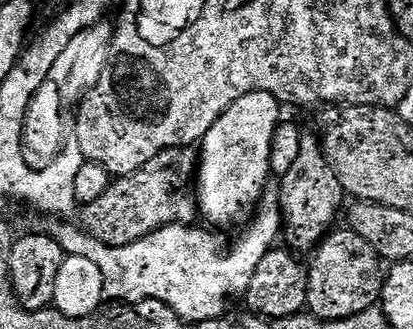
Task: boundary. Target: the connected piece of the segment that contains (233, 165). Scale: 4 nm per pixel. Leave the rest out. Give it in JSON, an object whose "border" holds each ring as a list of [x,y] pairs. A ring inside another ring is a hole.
{"border":[[[244,95],[244,99],[236,99],[236,103],[232,103],[232,107],[228,107],[228,111],[224,111],[216,123],[212,123],[212,131],[208,131],[208,135],[202,138],[200,156],[196,161],[196,209],[200,217],[207,221],[207,226],[215,225],[218,229],[230,229],[233,225],[242,227],[253,218],[267,188],[266,177],[271,176],[270,148],[272,135],[280,120],[278,109],[280,103],[272,95]]]}

